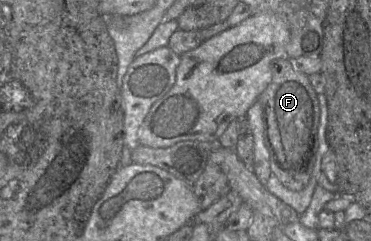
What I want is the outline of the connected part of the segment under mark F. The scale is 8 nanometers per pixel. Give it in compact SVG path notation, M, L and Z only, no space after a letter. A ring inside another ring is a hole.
M289 58L271 63L272 79L257 100L263 108L263 138L271 173L283 186L302 191L309 183L319 148L320 109L318 95L308 75L294 68Z

